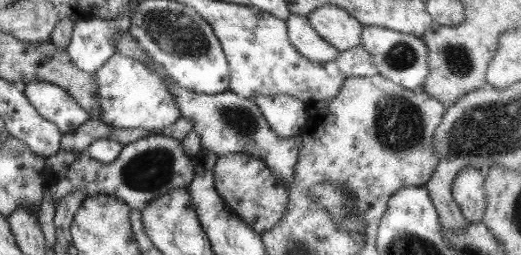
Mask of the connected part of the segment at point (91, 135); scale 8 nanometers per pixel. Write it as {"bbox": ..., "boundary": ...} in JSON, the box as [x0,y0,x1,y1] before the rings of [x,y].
{"bbox":[60,118,111,152],"boundary":[[[89,118],[72,132],[63,134],[60,137],[60,149],[64,151],[81,152],[87,148],[91,142],[101,138],[107,139],[109,135],[111,135],[111,127],[97,121],[95,118],[93,120]]]}

